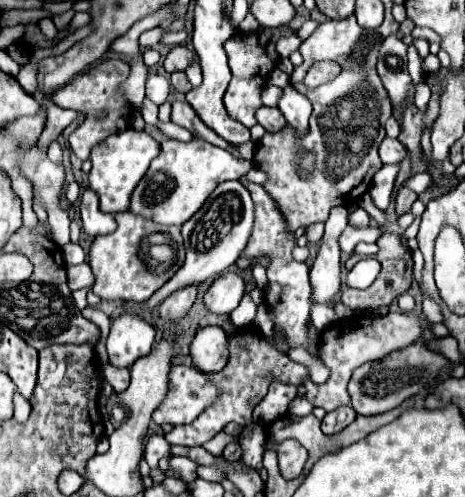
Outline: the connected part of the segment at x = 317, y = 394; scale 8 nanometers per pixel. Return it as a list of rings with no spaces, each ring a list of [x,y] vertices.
[[[387,313],[385,317],[373,315],[353,315],[349,319],[339,319],[327,331],[323,331],[319,341],[319,359],[331,369],[331,377],[323,385],[315,385],[311,379],[303,383],[305,399],[315,407],[323,407],[325,411],[333,411],[341,405],[349,405],[347,383],[351,379],[353,369],[367,361],[379,361],[385,355],[405,349],[421,337],[421,319],[413,313]]]

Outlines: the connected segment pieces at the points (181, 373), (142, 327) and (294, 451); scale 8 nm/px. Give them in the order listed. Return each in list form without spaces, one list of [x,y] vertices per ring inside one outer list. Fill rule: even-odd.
[[[171,367],[171,391],[167,399],[153,411],[157,425],[185,425],[191,423],[203,409],[207,409],[219,395],[219,389],[195,367]]]
[[[121,313],[111,321],[107,337],[109,363],[115,367],[131,367],[141,355],[149,355],[155,341],[155,329],[139,315]]]
[[[287,439],[277,445],[279,467],[285,479],[295,479],[301,475],[307,461],[307,449],[295,439]]]

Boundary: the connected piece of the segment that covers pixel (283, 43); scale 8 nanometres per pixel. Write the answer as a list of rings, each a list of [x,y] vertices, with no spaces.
[[[287,35],[285,39],[283,39],[283,37],[279,39],[279,43],[277,43],[277,51],[279,51],[281,57],[289,57],[293,51],[299,49],[301,43],[303,43],[303,41],[301,41],[297,35]]]

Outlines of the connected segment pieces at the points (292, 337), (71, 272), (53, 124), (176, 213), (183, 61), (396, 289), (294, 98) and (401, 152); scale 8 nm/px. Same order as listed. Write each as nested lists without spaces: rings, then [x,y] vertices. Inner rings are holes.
[[[245,179],[241,183],[249,189],[253,203],[255,203],[255,227],[251,231],[251,239],[243,249],[241,257],[268,258],[267,277],[269,277],[269,291],[265,293],[265,301],[269,309],[275,313],[275,327],[285,337],[289,347],[307,345],[307,325],[309,325],[309,311],[311,311],[311,285],[309,285],[309,267],[301,261],[291,257],[295,247],[293,233],[287,233],[283,215],[275,207],[275,201],[261,185],[253,185]]]
[[[89,263],[67,267],[67,281],[69,281],[69,289],[71,291],[83,289],[83,287],[91,287],[93,285],[93,273],[91,273]]]
[[[47,98],[44,99],[43,103],[47,109],[47,120],[39,137],[38,145],[42,151],[46,151],[50,143],[57,139],[57,136],[77,118],[80,112],[72,109],[62,109]]]
[[[167,139],[161,143],[159,157],[153,159],[149,171],[135,187],[129,211],[133,215],[141,215],[161,225],[181,227],[187,219],[193,217],[195,211],[199,211],[199,207],[205,203],[205,199],[213,193],[213,189],[219,183],[227,179],[241,179],[251,167],[253,161],[237,159],[229,151],[201,139],[193,139],[189,143]]]
[[[179,45],[179,47],[173,47],[171,53],[167,55],[163,67],[167,73],[175,73],[175,71],[185,71],[191,61],[193,61],[193,51],[189,51],[185,45]]]
[[[384,232],[379,238],[379,253],[375,255],[377,261],[381,263],[381,271],[377,275],[377,279],[371,283],[371,287],[367,287],[365,291],[357,291],[357,289],[345,289],[341,293],[341,301],[345,305],[349,305],[351,309],[377,309],[377,307],[389,307],[393,299],[397,299],[399,295],[403,295],[413,279],[413,259],[409,249],[403,249],[401,237],[395,233]]]
[[[291,85],[283,89],[283,97],[279,101],[279,111],[287,119],[287,123],[295,129],[297,137],[303,137],[309,131],[309,117],[311,117],[311,103]]]
[[[385,137],[379,145],[379,155],[383,163],[401,163],[407,157],[407,149],[397,139]]]

